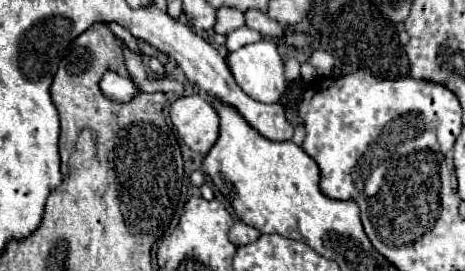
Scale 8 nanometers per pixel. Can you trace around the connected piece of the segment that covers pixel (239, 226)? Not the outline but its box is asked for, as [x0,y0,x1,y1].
[229,221,259,245]

